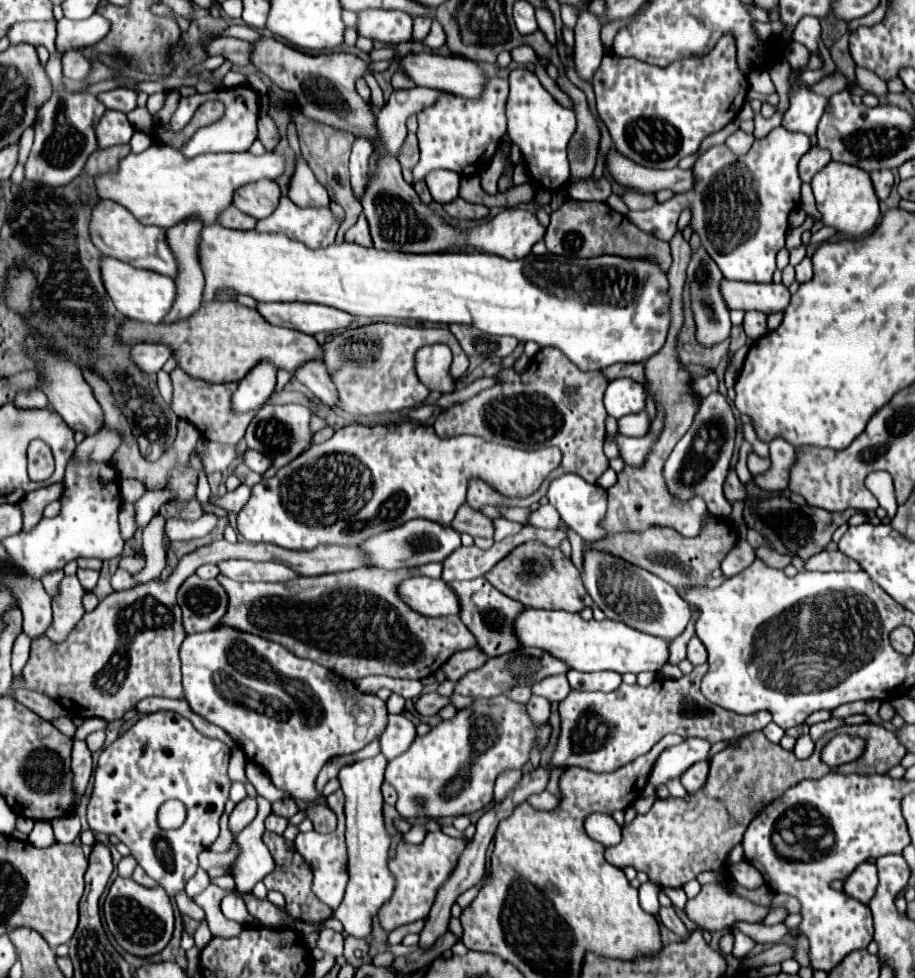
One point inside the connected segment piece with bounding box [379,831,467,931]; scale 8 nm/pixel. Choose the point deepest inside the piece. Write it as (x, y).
(419, 869)

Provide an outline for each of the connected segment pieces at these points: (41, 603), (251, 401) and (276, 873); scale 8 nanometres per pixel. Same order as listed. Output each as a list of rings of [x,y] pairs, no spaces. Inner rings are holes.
[[[19,581],[15,585],[19,609],[23,611],[23,633],[29,639],[39,639],[53,623],[51,597],[45,593],[41,581]]]
[[[259,365],[259,369],[253,369],[245,377],[245,381],[237,385],[237,391],[231,395],[233,413],[241,415],[263,407],[275,389],[275,375],[277,373],[271,371],[269,365]]]
[[[265,833],[265,845],[275,859],[275,869],[263,879],[263,883],[269,891],[279,891],[285,897],[287,915],[295,921],[323,921],[323,919],[329,919],[333,915],[333,911],[327,909],[327,905],[323,905],[321,901],[315,901],[315,897],[311,897],[311,869],[303,861],[303,857],[299,857],[299,853],[295,853],[293,843],[285,841],[281,835]]]

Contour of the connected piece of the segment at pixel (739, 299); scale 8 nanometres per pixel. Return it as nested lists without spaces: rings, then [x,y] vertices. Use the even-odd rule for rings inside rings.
[[[723,281],[723,299],[729,309],[761,311],[765,315],[783,313],[791,301],[791,293],[783,283],[737,283]]]

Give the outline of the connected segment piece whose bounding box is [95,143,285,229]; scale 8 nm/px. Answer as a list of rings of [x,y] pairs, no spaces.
[[[153,143],[147,151],[143,151],[139,155],[129,153],[119,163],[119,173],[95,177],[95,183],[99,189],[99,197],[119,201],[123,207],[131,209],[131,213],[135,213],[135,217],[139,217],[139,221],[143,221],[143,225],[147,223],[147,225],[159,225],[163,229],[169,229],[169,227],[179,225],[181,221],[199,219],[203,223],[203,227],[207,227],[207,225],[215,225],[219,221],[219,215],[227,207],[233,205],[233,195],[243,185],[255,183],[259,179],[275,181],[283,173],[285,173],[285,157],[277,151],[267,151],[259,157],[251,155],[249,151],[245,151],[245,153],[203,153],[199,157],[187,159],[179,151],[175,151],[175,147]]]

